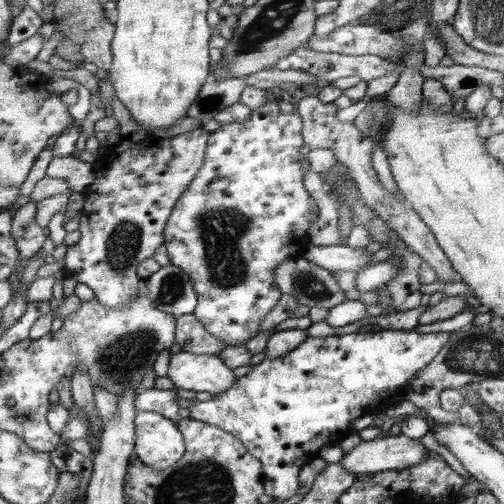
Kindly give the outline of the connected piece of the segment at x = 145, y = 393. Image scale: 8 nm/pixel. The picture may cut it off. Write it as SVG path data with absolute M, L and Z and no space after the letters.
M154 387L143 389L135 396L134 408L137 412L158 412L172 421L177 421L177 418L179 418L178 408L180 408L180 405L176 402L178 396L176 387L168 390Z

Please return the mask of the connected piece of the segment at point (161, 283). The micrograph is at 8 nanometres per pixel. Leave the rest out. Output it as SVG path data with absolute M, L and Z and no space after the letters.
M173 264L162 267L144 282L148 298L154 300L158 310L175 317L193 314L198 295L192 287L192 280L181 268Z

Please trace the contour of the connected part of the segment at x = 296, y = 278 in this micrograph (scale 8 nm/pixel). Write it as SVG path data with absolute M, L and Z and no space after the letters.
M303 256L296 260L289 258L279 264L274 270L274 284L278 285L281 294L293 295L299 304L305 304L312 308L332 308L341 302L346 302L349 297L346 292L341 291L337 280L332 276L328 269L311 263Z

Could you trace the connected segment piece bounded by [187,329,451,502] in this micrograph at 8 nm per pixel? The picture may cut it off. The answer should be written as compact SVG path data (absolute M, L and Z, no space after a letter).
M362 329L356 333L331 335L327 337L306 336L298 348L291 350L282 358L270 359L266 357L266 359L254 366L246 375L237 378L235 386L228 391L216 394L208 401L194 400L194 402L190 403L190 406L187 407L189 417L191 420L198 420L202 423L224 429L225 432L232 433L234 436L240 438L248 451L253 453L258 460L261 460L266 494L272 496L274 502L284 502L284 500L288 500L288 498L292 498L294 494L299 493L298 484L300 484L300 482L298 482L298 472L300 472L300 468L304 466L304 456L306 456L306 458L308 458L308 456L318 456L318 452L321 452L320 448L338 442L347 433L350 423L361 418L362 414L366 414L366 410L378 410L378 408L384 408L384 406L388 406L388 404L394 404L394 400L392 400L392 390L400 390L406 382L410 382L418 371L422 371L423 368L432 363L433 358L448 342L450 335L451 332L424 333L418 332L417 330L402 329L381 329L381 331L375 332L373 330Z

